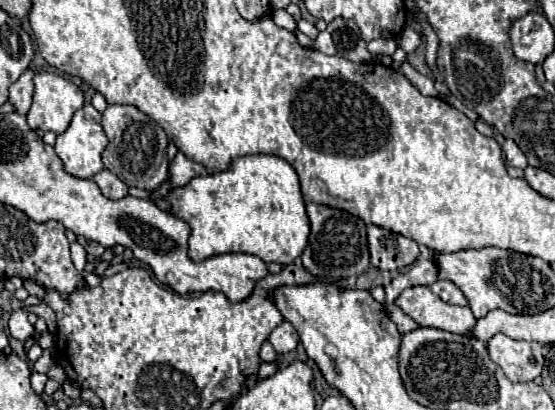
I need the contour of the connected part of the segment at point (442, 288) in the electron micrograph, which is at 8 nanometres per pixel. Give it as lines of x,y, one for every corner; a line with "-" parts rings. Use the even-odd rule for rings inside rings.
435,281
433,285
429,285
429,289
431,289
435,295
439,295
443,301
451,303
451,305
461,305
461,307
467,305
465,295
463,295
463,293
459,291
459,287
453,285
451,281

